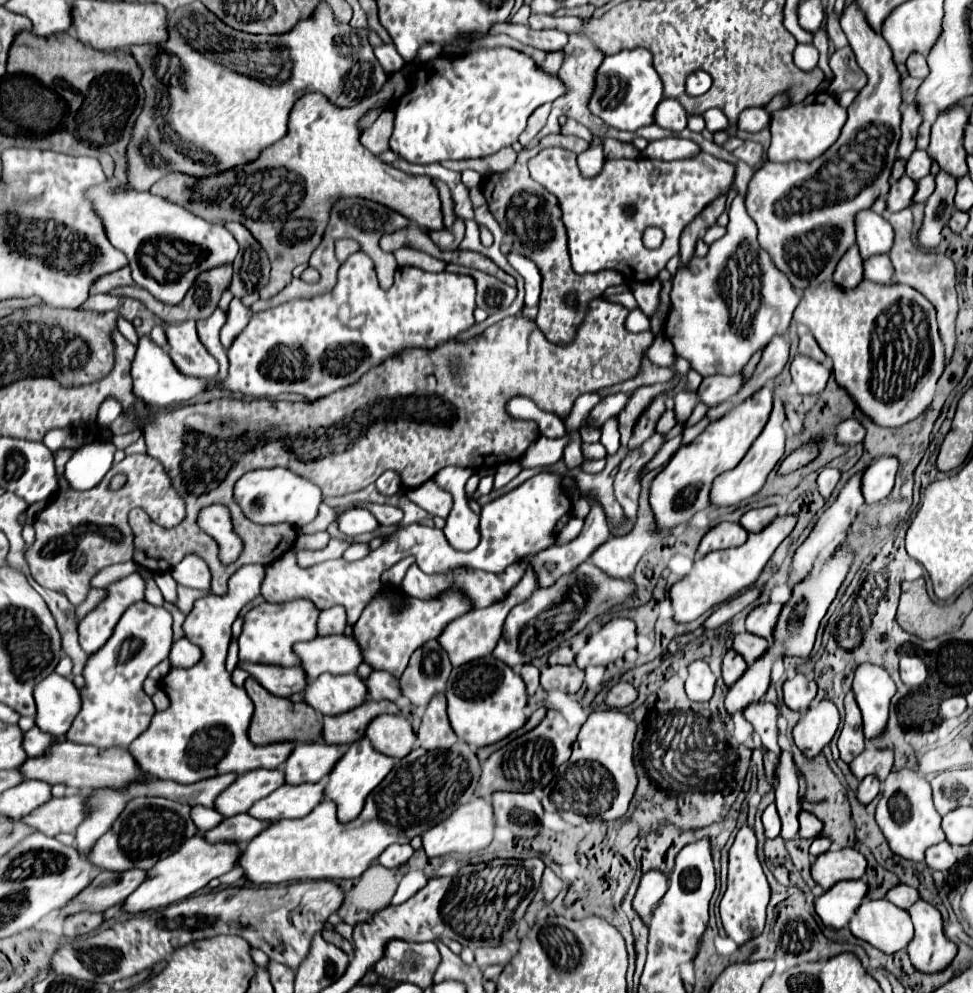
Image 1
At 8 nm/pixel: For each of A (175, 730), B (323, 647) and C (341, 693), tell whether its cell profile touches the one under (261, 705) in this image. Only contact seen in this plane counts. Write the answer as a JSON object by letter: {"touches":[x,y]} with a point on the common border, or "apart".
{"A":{"touches":[250,723]},"B":"apart","C":{"touches":[313,708]}}

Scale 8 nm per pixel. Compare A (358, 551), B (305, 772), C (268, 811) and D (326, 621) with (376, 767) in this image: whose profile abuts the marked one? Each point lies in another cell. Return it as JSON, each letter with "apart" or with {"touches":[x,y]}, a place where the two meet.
{"A":"apart","B":{"touches":[334,765]},"C":{"touches":[324,789]},"D":"apart"}

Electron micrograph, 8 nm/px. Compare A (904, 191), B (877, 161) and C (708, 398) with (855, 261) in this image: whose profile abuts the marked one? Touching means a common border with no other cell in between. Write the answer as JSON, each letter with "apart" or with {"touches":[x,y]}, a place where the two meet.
{"A":"apart","B":{"touches":[840,259]},"C":"apart"}

